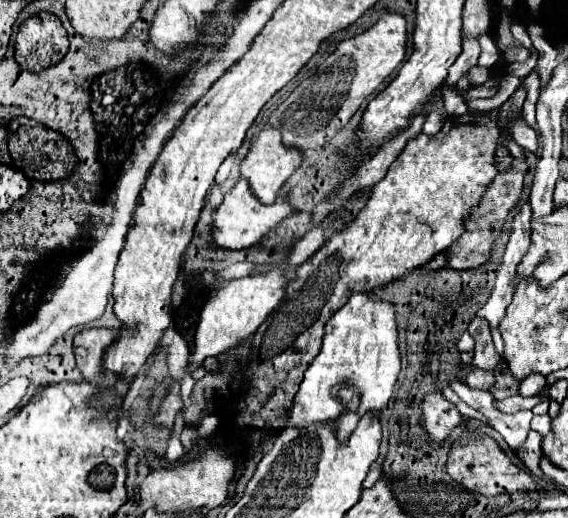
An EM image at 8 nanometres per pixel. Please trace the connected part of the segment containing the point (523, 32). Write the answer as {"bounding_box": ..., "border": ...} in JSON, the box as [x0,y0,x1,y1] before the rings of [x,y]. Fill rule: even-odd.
{"bounding_box":[511,21,534,52],"border":[[[513,21],[513,25],[511,25],[511,33],[513,33],[513,37],[519,41],[519,44],[528,49],[530,52],[534,51],[534,47],[529,38],[527,29],[525,29],[525,25],[521,25],[519,21]]]}

